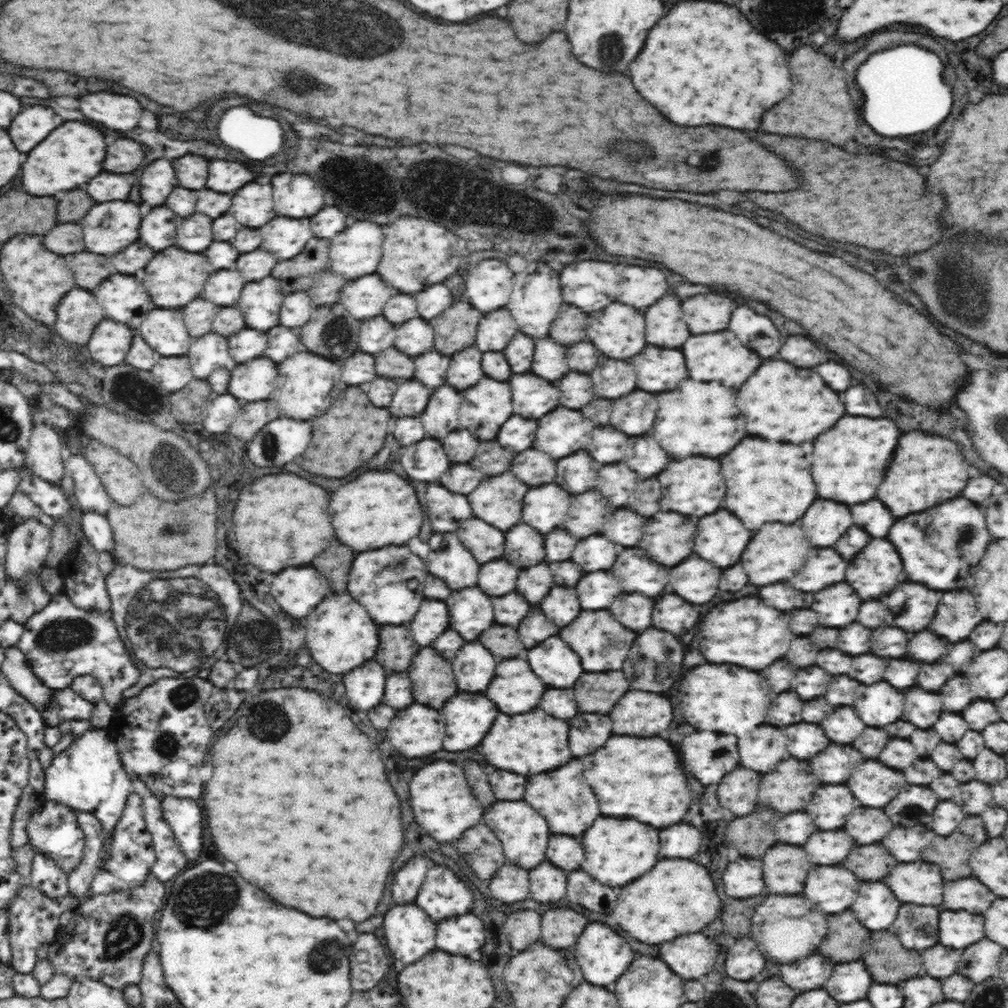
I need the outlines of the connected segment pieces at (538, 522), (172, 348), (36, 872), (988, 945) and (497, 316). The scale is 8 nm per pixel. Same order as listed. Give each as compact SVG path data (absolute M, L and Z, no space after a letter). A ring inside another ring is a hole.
M546 484L530 488L524 496L522 522L530 524L542 534L548 534L556 526L563 524L570 508L570 498L556 484Z
M152 310L140 324L140 334L164 357L184 356L192 346L192 336L186 332L182 318L180 310Z
M38 852L33 858L30 879L27 883L50 898L60 898L69 892L68 874L56 864L53 858Z
M980 940L976 946L968 946L958 962L958 972L968 976L972 982L984 982L998 974L998 962L1004 948L992 940Z
M500 308L483 316L477 330L476 346L482 352L500 352L508 346L512 336L518 332L518 326L512 314L506 308Z

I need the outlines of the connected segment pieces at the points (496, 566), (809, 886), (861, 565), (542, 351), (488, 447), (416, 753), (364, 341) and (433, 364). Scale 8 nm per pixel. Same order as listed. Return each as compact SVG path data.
M504 560L488 562L480 568L478 574L478 586L490 594L490 596L504 596L508 592L516 590L516 580L518 580L518 568Z
M818 866L808 874L804 894L818 904L820 910L838 914L852 906L858 894L858 886L860 879L850 870L838 866Z
M874 538L848 566L846 582L858 592L858 596L862 600L874 600L880 594L886 594L886 592L894 590L896 584L906 582L906 574L902 570L902 560L900 560L898 552L894 550L894 546L884 538Z
M536 340L532 372L546 380L562 378L566 372L570 372L570 366L566 360L566 348L554 340Z
M482 442L478 448L478 454L470 462L470 466L480 468L488 476L496 476L496 474L502 474L510 468L514 456L516 456L514 450L502 448L498 442Z
M412 704L396 714L386 736L406 758L422 758L442 750L444 718L428 706Z
M378 316L378 318L362 322L358 346L362 352L374 354L374 352L380 352L380 350L394 346L394 338L396 338L394 324L390 324L386 318Z
M425 352L422 356L414 358L414 364L416 364L414 378L428 388L436 388L446 382L450 356L442 356L440 352Z

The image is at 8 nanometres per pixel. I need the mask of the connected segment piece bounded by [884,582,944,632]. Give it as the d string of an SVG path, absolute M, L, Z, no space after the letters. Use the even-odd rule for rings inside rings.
M916 582L900 584L896 590L902 590L906 594L906 604L900 610L890 610L884 622L888 626L898 626L908 632L924 630L932 622L936 606L940 604L940 598L944 594L928 590L926 586L920 586Z

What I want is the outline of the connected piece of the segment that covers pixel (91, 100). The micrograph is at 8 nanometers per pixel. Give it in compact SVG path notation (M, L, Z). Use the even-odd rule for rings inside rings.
M94 92L80 98L80 112L112 130L130 130L138 126L142 106L130 96Z

